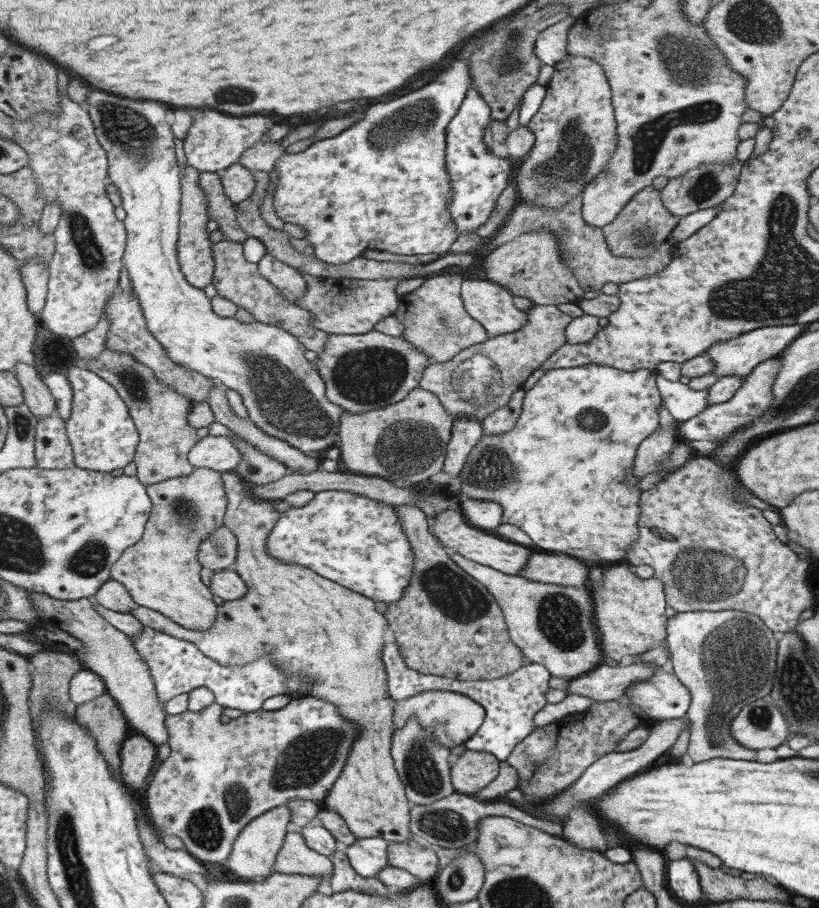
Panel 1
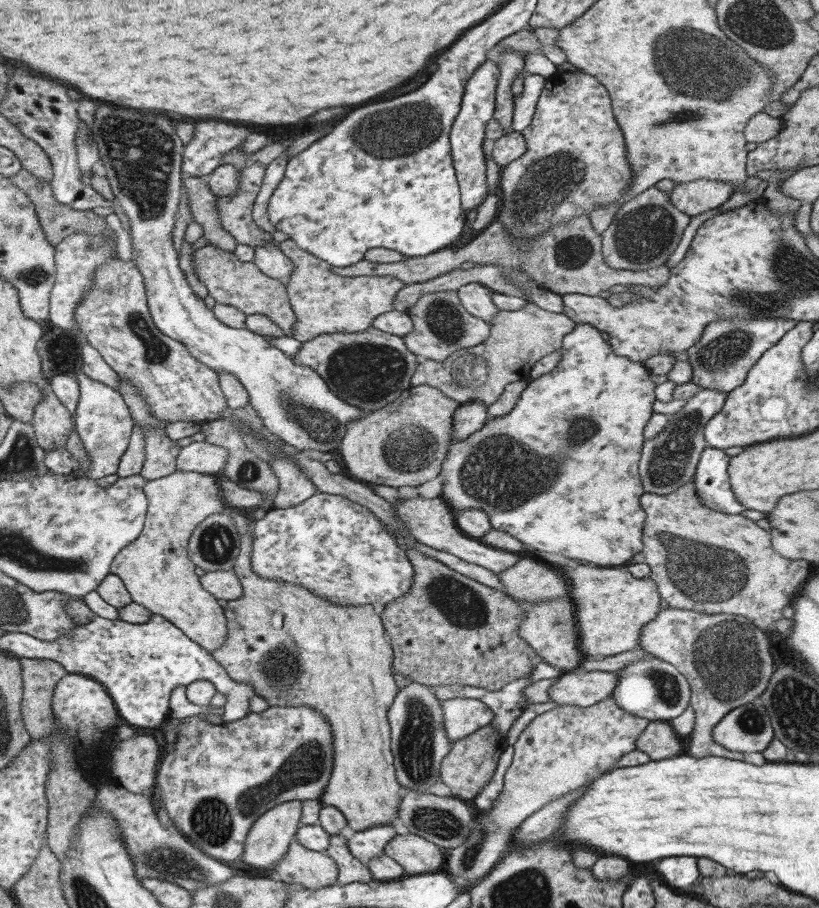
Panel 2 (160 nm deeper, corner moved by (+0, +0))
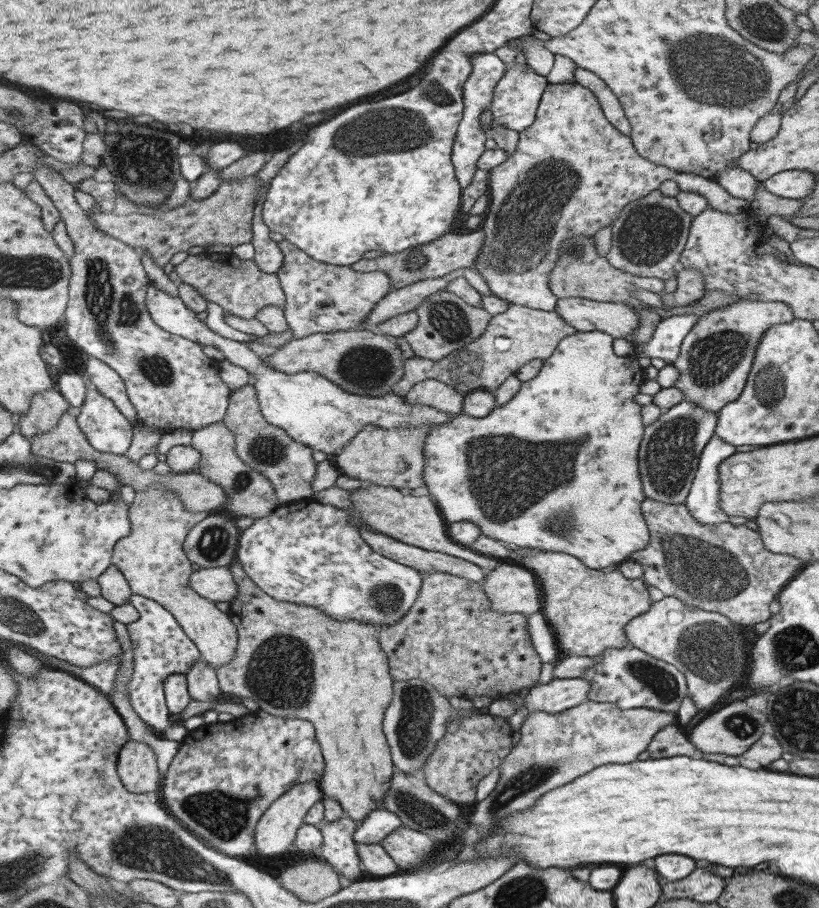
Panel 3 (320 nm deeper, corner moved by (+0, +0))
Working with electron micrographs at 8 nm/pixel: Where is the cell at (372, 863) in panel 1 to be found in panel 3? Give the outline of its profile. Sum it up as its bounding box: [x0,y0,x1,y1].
[353,808,401,844]

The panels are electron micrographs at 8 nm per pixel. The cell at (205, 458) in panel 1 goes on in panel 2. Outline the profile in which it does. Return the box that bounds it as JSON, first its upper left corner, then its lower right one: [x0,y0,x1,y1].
[175,441,226,475]

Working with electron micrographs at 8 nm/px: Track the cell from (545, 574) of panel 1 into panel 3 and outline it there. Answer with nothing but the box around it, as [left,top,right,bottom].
[480,564,542,614]

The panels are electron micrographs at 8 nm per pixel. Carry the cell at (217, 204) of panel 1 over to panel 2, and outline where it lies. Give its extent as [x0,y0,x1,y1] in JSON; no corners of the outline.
[181,176,237,252]

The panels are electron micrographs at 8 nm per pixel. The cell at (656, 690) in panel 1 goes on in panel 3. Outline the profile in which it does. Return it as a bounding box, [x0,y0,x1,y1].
[580,648,688,712]

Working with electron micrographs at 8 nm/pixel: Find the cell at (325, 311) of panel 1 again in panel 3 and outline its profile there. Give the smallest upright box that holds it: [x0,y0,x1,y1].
[276,239,391,340]

